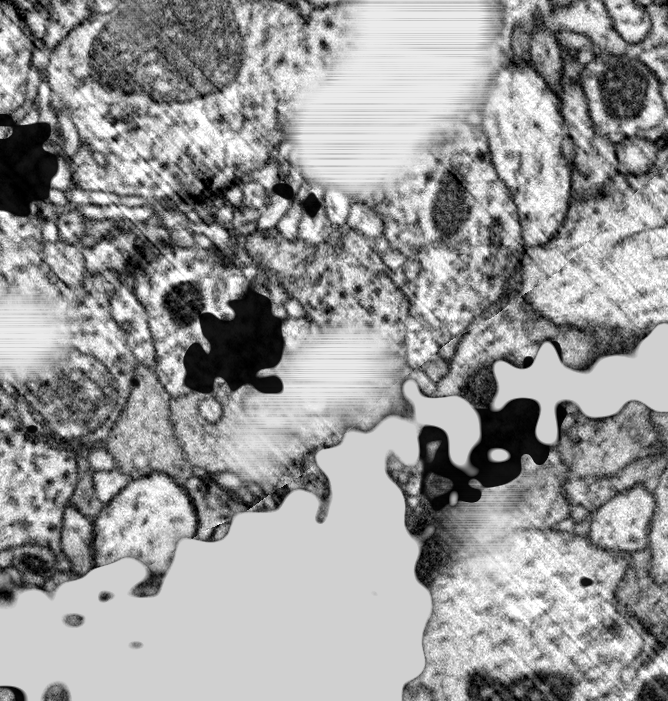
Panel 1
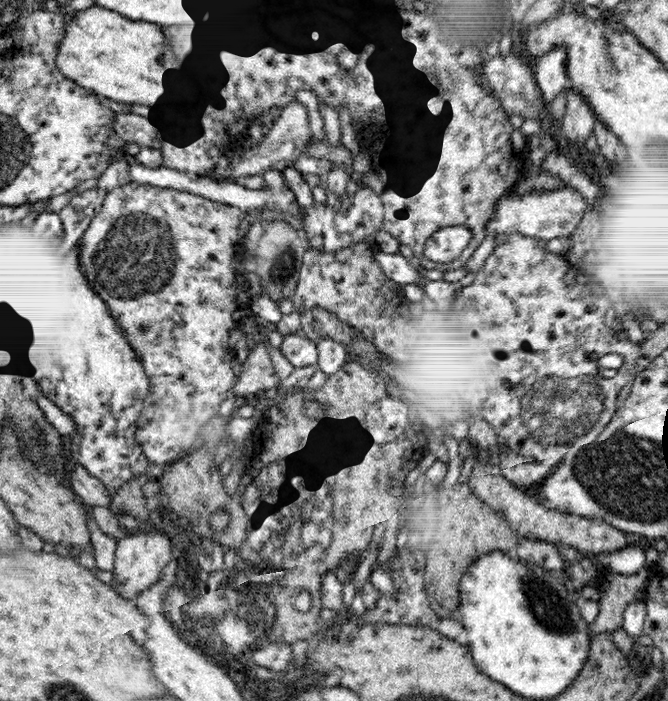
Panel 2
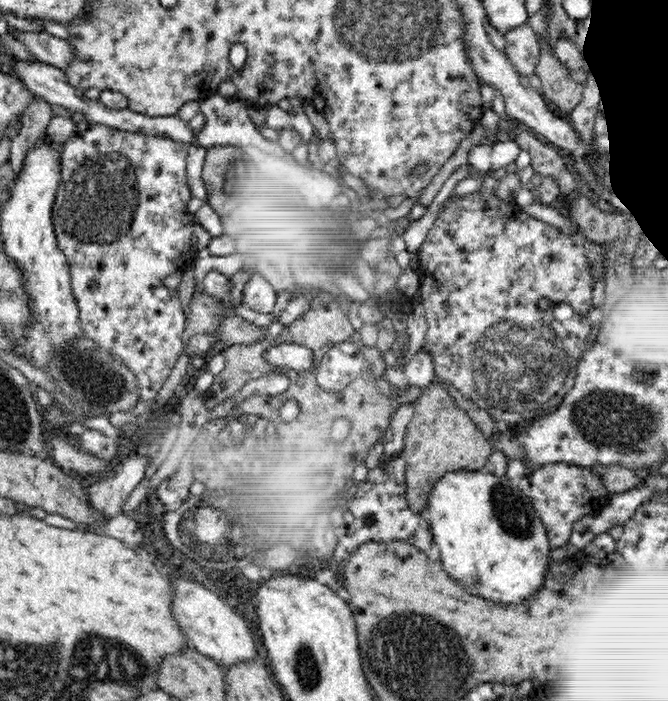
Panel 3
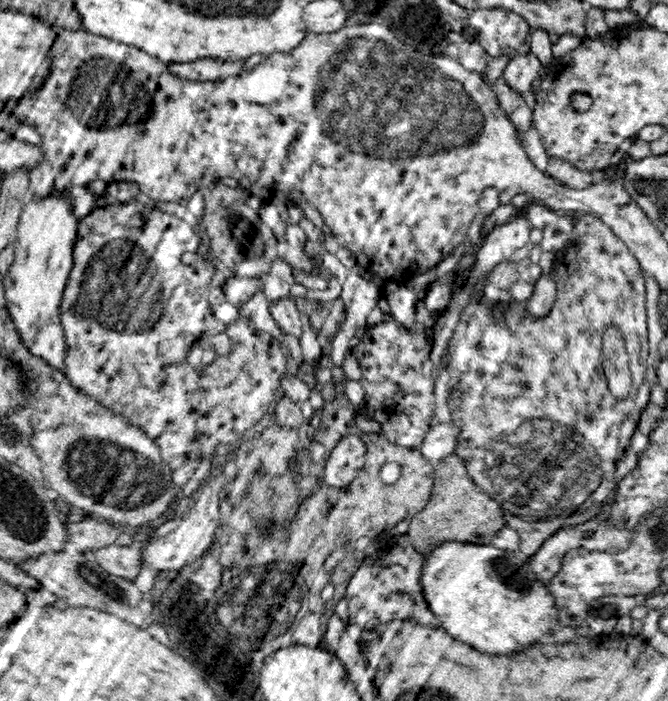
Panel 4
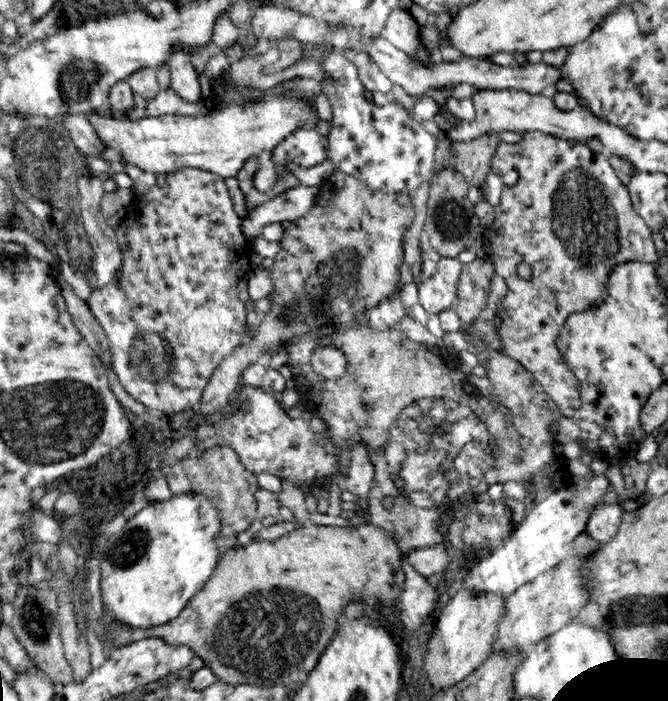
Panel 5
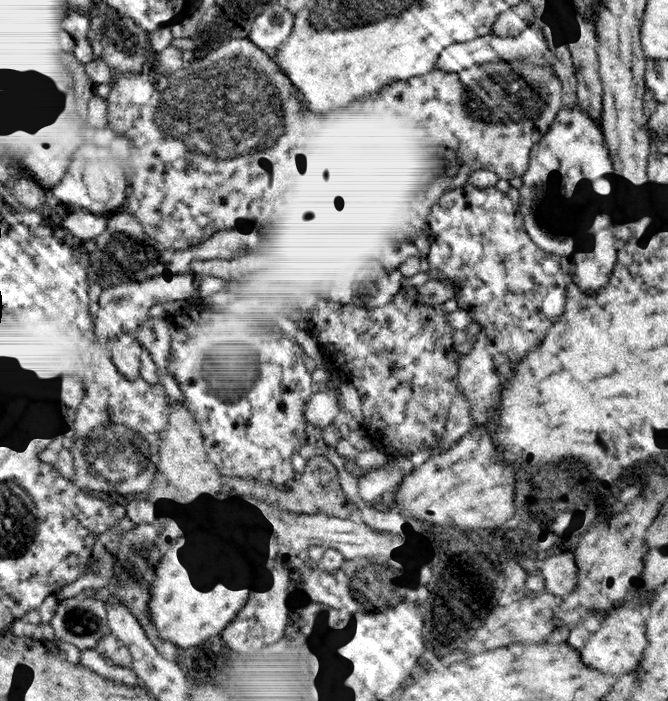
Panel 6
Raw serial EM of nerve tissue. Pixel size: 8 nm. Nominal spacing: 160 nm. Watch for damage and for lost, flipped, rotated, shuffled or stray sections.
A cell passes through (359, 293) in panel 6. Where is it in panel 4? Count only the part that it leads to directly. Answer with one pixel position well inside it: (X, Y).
(286, 316)

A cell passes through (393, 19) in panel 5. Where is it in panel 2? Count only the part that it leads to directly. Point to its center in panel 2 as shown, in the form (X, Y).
(288, 137)

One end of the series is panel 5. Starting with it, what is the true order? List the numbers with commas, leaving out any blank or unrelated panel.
5, 2, 3, 4, 1, 6

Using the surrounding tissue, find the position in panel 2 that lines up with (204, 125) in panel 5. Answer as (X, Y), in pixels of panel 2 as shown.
(513, 186)

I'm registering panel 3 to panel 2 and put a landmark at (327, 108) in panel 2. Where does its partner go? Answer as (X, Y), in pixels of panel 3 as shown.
(286, 45)

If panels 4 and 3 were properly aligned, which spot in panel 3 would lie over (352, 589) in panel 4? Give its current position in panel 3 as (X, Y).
(344, 512)

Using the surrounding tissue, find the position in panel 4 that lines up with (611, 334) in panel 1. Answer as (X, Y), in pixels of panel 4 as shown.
(10, 456)

